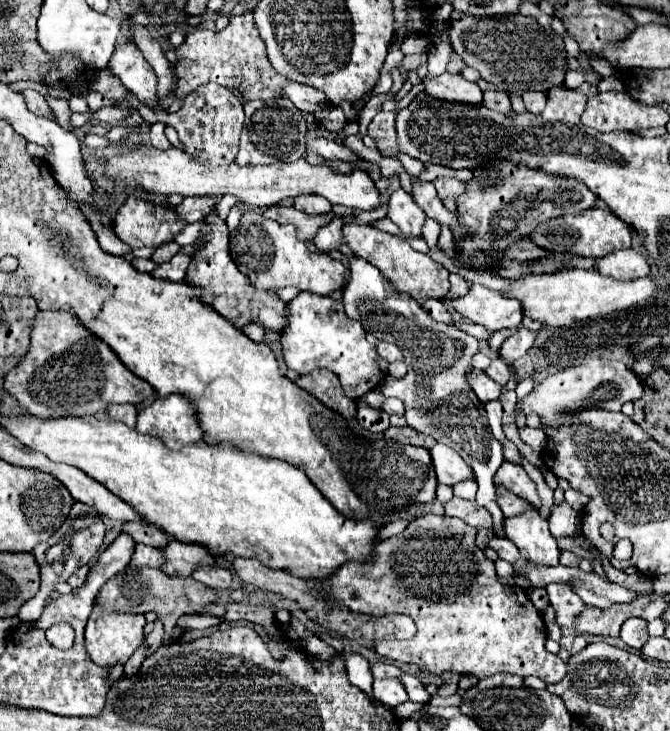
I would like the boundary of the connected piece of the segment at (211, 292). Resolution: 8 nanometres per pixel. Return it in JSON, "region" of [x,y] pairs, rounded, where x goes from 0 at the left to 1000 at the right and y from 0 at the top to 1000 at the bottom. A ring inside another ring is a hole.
{"region":[[[315,286],[303,302],[300,302],[300,319],[303,324],[294,327],[294,343],[285,349],[285,360],[279,365],[276,387],[288,393],[300,393],[300,415],[318,420],[330,434],[336,434],[345,445],[354,450],[363,450],[369,442],[384,442],[396,450],[404,450],[410,456],[422,456],[422,450],[431,442],[428,415],[416,409],[413,398],[387,398],[375,390],[372,379],[366,379],[348,360],[342,349],[342,313],[336,302],[324,294],[321,286]]]}

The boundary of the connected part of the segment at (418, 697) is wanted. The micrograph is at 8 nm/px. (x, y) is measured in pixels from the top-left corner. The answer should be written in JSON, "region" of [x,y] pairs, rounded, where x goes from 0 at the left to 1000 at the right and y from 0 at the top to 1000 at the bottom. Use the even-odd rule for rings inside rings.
{"region":[[[601,921],[596,926],[596,932],[601,934],[601,940],[607,943],[607,951],[613,959],[625,959],[625,962],[637,962],[643,956],[643,951],[634,945],[631,934],[619,926],[619,923],[610,923],[610,921]]]}

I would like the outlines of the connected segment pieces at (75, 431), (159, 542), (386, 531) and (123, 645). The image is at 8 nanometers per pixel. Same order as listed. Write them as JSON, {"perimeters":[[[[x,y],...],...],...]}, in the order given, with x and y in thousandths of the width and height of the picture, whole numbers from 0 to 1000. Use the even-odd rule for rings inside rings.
{"perimeters":[[[[52,568],[1,570],[1,581],[25,603],[31,603],[37,614],[64,620],[82,633],[100,633],[121,642],[142,658],[151,658],[151,663],[163,672],[175,674],[175,680],[204,694],[222,715],[258,729],[273,743],[303,746],[318,759],[336,759],[345,754],[354,759],[384,762],[393,773],[404,778],[425,778],[449,792],[485,792],[515,767],[551,765],[554,748],[563,737],[563,724],[551,718],[551,710],[527,713],[509,707],[509,702],[491,691],[491,685],[470,669],[449,642],[416,628],[360,617],[342,606],[282,606],[270,614],[252,614],[237,598],[213,595],[181,576],[145,573],[142,568],[88,573],[61,573]]],[[[199,713],[184,715],[181,729],[190,729],[193,735],[199,735],[201,743],[216,743],[216,746],[237,748],[237,751],[252,743],[249,735],[234,721],[225,721],[225,718],[216,718],[216,715],[199,715]]],[[[596,710],[596,713],[590,713],[590,715],[581,715],[581,718],[575,718],[575,721],[566,726],[566,737],[578,737],[578,735],[584,735],[584,732],[593,732],[593,729],[599,729],[607,718],[610,718],[607,710]]],[[[142,828],[127,860],[127,885],[133,899],[145,907],[145,910],[163,910],[169,912],[172,907],[187,907],[201,888],[207,885],[207,880],[213,877],[216,866],[216,844],[213,841],[199,841],[199,839],[172,839],[172,836],[157,836],[151,828]]]]}

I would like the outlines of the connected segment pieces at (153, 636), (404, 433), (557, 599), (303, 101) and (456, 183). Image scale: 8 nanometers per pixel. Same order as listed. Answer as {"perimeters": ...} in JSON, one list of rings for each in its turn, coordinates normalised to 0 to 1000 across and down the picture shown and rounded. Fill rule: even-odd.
{"perimeters":[[[[231,847],[231,858],[228,863],[219,869],[219,896],[225,896],[237,882],[240,882],[240,874],[243,874],[243,852],[237,847]]],[[[581,584],[572,595],[575,595],[575,601],[587,601],[593,606],[613,606],[613,609],[634,611],[634,614],[643,614],[649,609],[646,598],[640,598],[634,592],[625,592],[613,584]]],[[[822,798],[816,803],[816,814],[822,830],[828,833],[831,852],[837,858],[855,858],[861,839],[867,839],[870,833],[870,822],[864,819],[864,814],[849,800],[837,800],[837,798]]],[[[428,111],[419,122],[419,133],[434,135],[434,141],[449,155],[470,155],[476,149],[485,149],[491,141],[485,138],[482,127],[473,127],[473,122],[461,122],[461,116]]],[[[655,242],[646,248],[646,253],[649,253],[658,275],[664,275],[664,272],[682,275],[682,269],[688,269],[694,264],[694,250],[685,248],[682,242]]]]}

